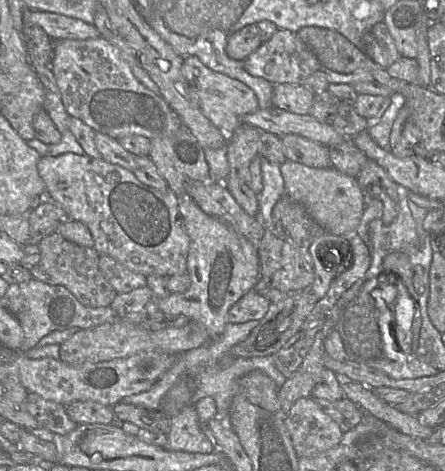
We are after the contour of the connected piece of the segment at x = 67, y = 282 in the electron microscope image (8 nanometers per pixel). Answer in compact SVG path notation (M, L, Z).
M58 232L44 237L38 244L40 261L30 268L33 278L50 285L63 285L84 306L109 306L117 295L99 269L100 255L94 247L83 247L65 239Z

